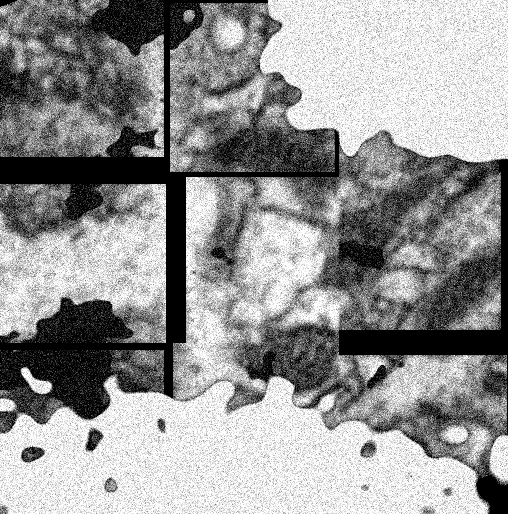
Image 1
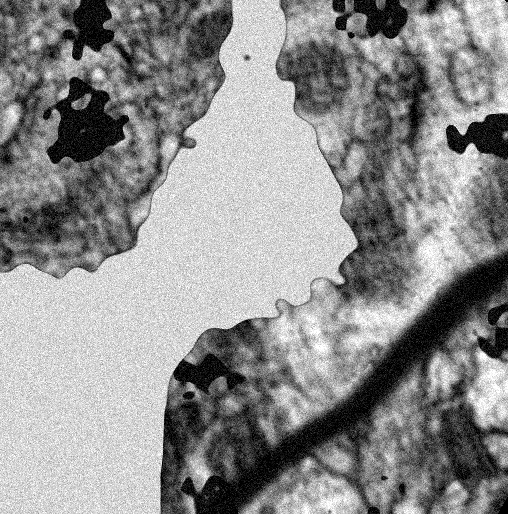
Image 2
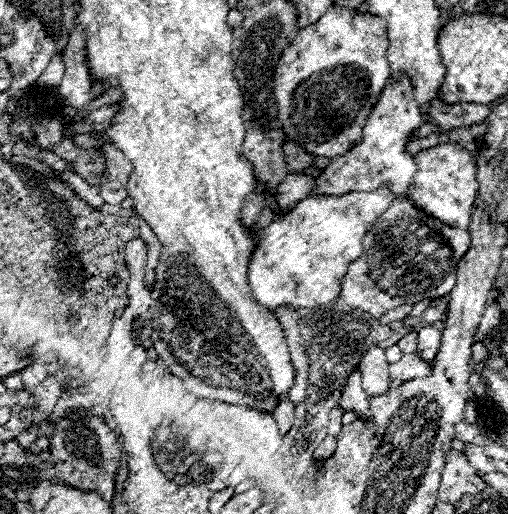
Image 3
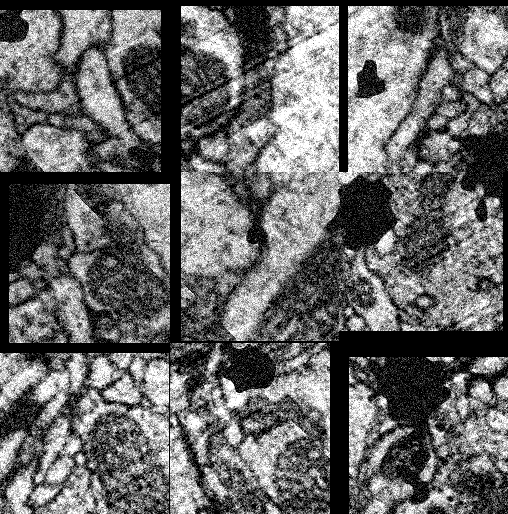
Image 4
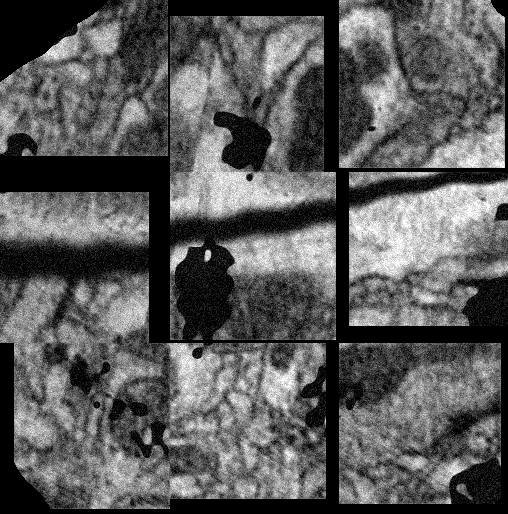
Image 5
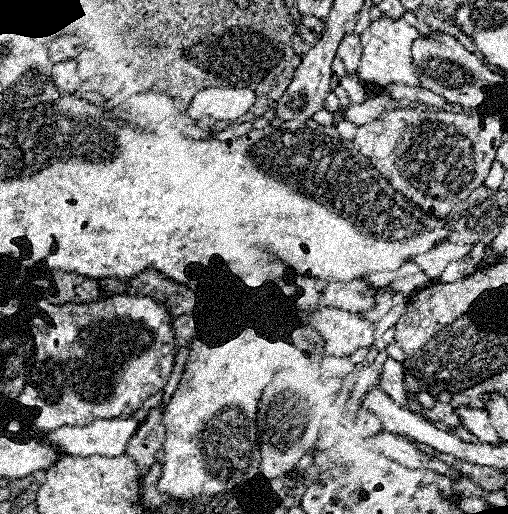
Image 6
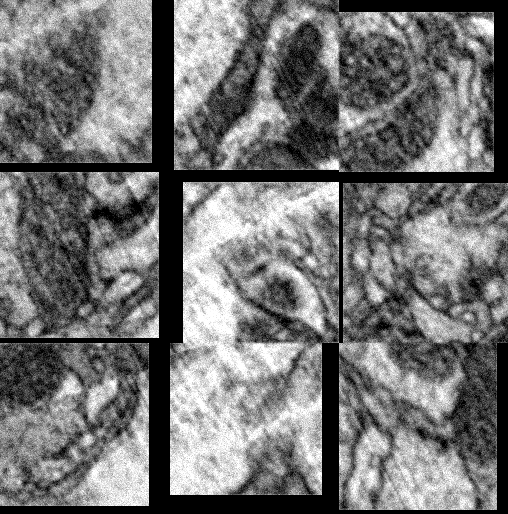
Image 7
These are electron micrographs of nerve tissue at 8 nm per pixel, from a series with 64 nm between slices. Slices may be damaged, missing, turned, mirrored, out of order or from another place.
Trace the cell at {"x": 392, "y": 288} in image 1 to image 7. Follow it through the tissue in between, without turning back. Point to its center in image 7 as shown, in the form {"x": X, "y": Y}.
{"x": 215, "y": 218}

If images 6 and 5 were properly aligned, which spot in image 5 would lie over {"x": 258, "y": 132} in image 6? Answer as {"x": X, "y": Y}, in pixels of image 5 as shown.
{"x": 310, "y": 321}

